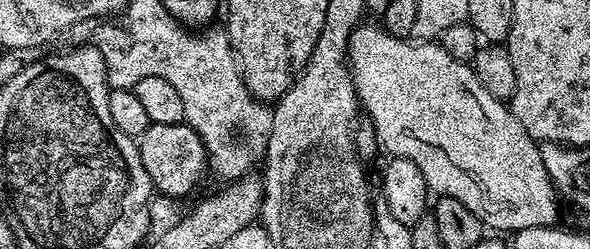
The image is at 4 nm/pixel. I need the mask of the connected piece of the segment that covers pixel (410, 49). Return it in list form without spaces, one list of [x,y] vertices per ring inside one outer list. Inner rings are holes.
[[[368,23],[362,24],[351,35],[347,61],[351,66],[353,88],[356,90],[357,100],[360,108],[369,112],[367,121],[368,124],[372,125],[373,132],[377,135],[378,146],[382,150],[386,149],[386,154],[389,157],[411,159],[411,163],[415,163],[415,167],[419,167],[419,171],[423,171],[423,179],[434,194],[450,197],[451,199],[459,199],[459,203],[463,203],[463,207],[467,207],[473,212],[481,220],[482,226],[488,228],[490,225],[493,229],[518,231],[525,228],[556,226],[558,224],[557,200],[559,200],[559,194],[556,185],[549,178],[549,165],[542,146],[534,141],[531,135],[527,135],[523,123],[519,123],[519,119],[515,119],[512,108],[506,102],[487,95],[483,83],[479,83],[477,74],[473,72],[466,62],[459,59],[451,59],[451,55],[447,55],[447,51],[441,48],[440,44],[414,43],[409,39],[393,38],[391,34],[385,32],[384,28],[377,27],[377,29],[374,29]]]

